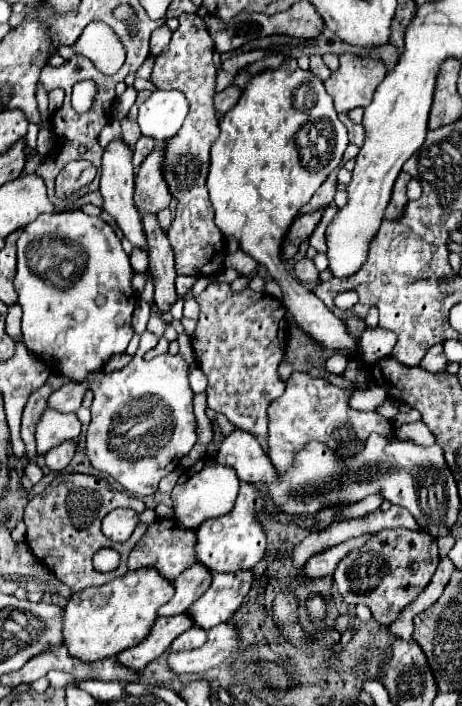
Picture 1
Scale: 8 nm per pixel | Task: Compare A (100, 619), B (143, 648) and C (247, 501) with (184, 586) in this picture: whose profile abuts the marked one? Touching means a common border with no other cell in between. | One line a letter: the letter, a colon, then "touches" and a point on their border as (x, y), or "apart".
A: touches (169, 600)
B: touches (171, 615)
C: touches (204, 567)

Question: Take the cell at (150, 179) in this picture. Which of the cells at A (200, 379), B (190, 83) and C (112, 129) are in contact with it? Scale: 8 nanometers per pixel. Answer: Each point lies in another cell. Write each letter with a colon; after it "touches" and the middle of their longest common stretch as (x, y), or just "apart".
A: apart
B: touches (162, 171)
C: apart

